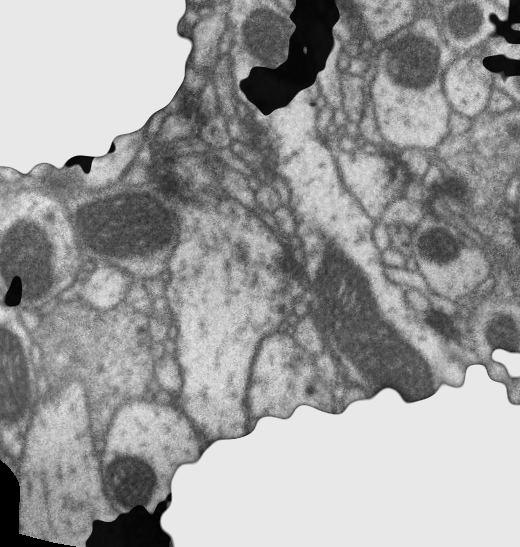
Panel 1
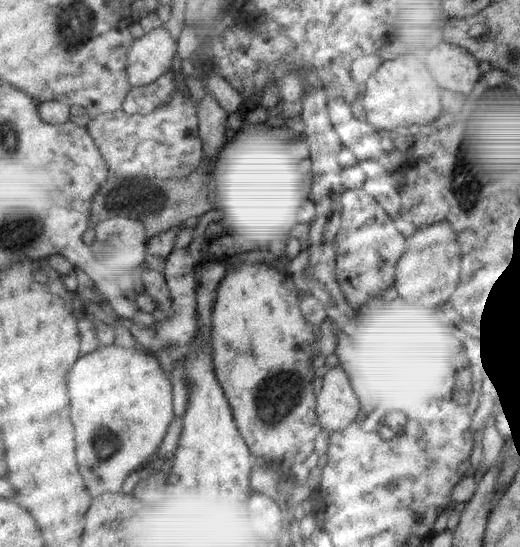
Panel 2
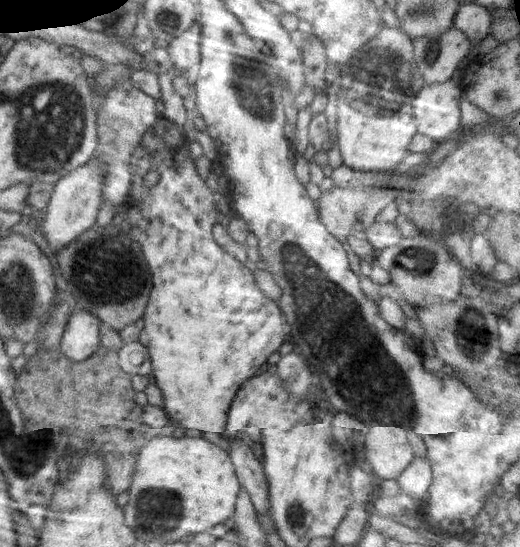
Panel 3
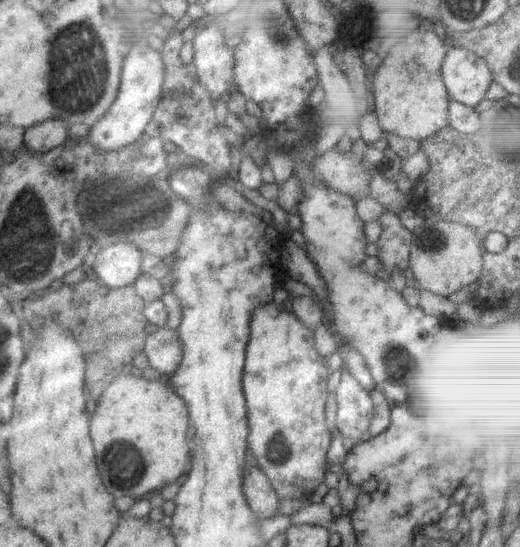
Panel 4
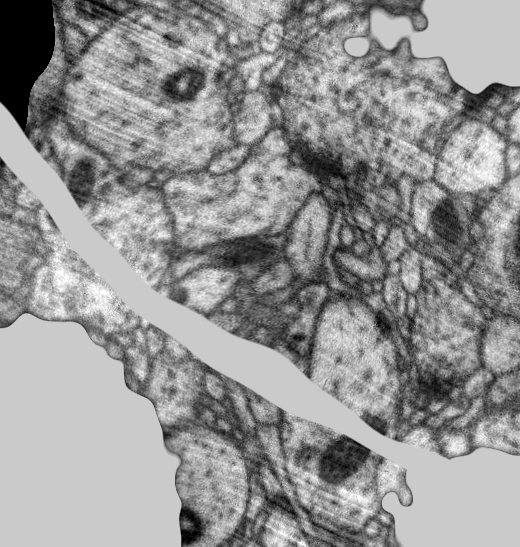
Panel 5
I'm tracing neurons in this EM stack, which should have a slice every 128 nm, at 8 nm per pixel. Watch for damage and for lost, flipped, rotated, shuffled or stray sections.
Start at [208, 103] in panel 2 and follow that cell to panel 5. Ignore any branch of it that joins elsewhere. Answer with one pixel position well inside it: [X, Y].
[307, 235]

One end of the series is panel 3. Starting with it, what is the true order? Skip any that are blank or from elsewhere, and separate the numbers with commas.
3, 1, 4, 2, 5

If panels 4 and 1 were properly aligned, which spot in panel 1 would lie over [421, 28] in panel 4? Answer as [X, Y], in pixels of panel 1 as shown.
[419, 36]

